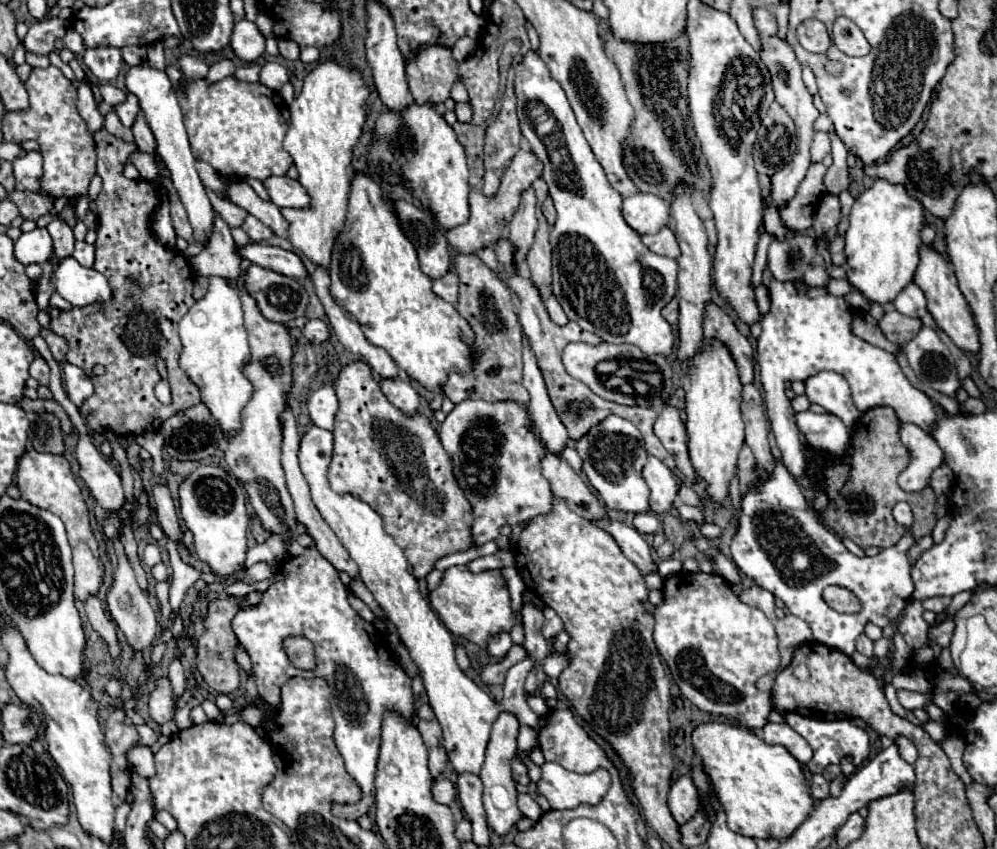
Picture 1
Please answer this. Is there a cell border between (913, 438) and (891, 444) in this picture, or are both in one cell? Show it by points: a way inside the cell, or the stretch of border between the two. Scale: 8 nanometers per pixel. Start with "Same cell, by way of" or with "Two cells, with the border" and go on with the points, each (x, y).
Two cells, with the border (902, 423), (900, 438), (905, 447), (910, 451), (911, 460), (909, 466), (898, 476), (898, 486), (903, 491), (919, 492), (932, 485)

